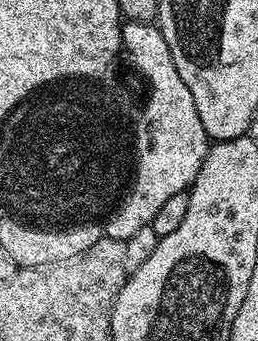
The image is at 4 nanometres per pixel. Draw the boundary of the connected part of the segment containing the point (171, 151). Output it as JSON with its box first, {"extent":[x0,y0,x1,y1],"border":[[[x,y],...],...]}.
{"extent":[103,21,210,240],"border":[[[127,21],[121,27],[120,33],[126,42],[126,50],[130,50],[134,58],[134,66],[144,68],[148,76],[152,76],[152,104],[148,104],[148,113],[144,117],[144,137],[140,139],[142,154],[138,158],[138,166],[135,170],[134,194],[122,202],[122,206],[116,211],[106,224],[103,235],[115,240],[128,240],[142,226],[151,223],[154,214],[173,194],[182,194],[191,188],[198,170],[202,170],[202,162],[206,158],[210,141],[206,130],[202,130],[202,118],[198,118],[198,110],[194,106],[194,98],[190,95],[190,89],[186,82],[178,75],[178,66],[174,66],[174,58],[170,58],[170,46],[166,46],[166,38],[162,38],[159,27],[155,23]]]}

